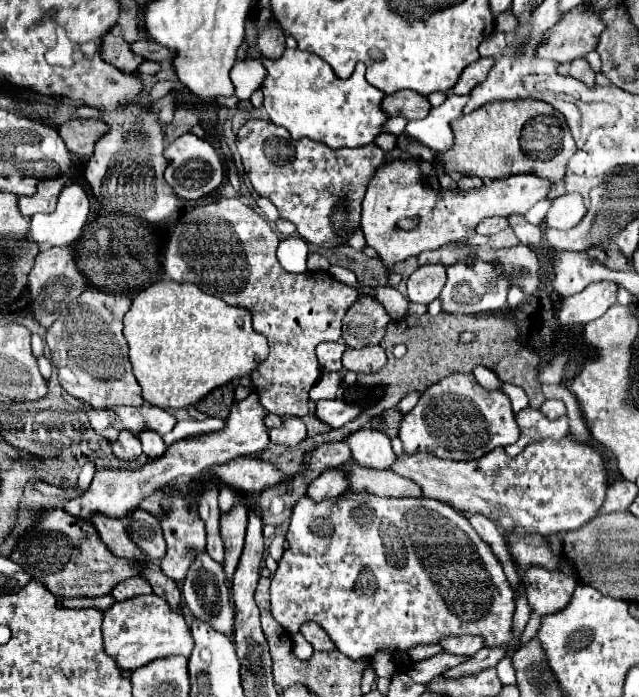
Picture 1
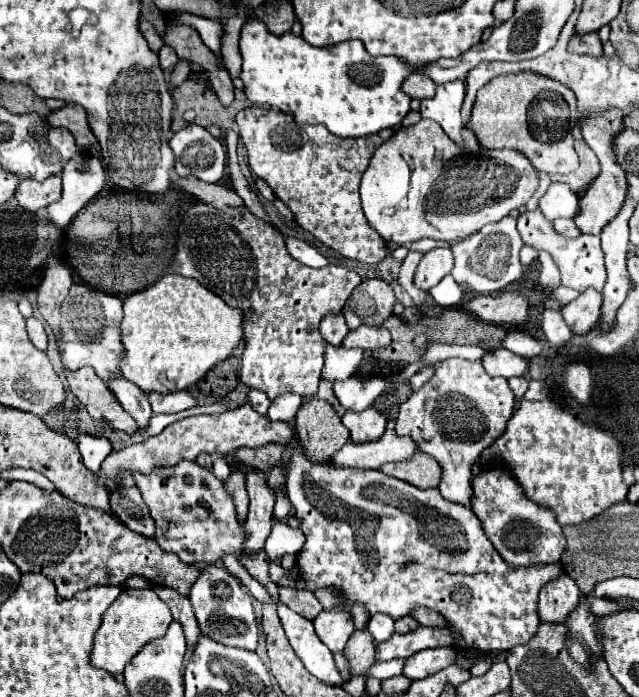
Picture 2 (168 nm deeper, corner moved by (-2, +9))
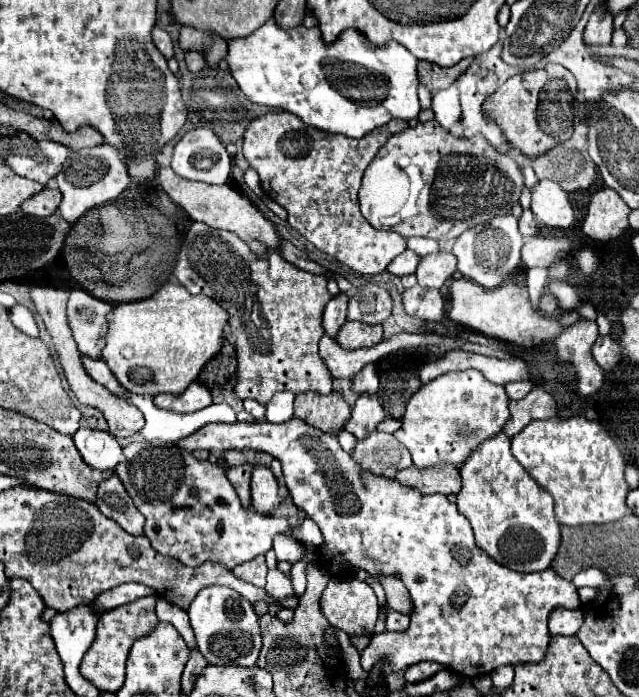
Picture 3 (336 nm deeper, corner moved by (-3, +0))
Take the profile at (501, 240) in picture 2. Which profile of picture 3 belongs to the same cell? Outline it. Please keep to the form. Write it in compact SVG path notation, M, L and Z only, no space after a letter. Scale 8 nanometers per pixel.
M512 214L496 216L474 230L464 232L456 244L452 254L458 258L458 272L462 278L476 282L486 290L500 288L518 268L520 268L520 248L522 248L522 234L518 230L518 220Z

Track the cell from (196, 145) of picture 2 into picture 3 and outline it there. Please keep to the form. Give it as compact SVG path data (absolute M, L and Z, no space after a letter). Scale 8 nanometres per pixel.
M196 128L186 132L174 146L172 170L186 180L226 184L232 160L212 130Z

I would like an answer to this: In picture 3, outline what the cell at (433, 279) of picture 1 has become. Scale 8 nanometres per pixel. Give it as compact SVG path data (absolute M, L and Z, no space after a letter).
M438 252L428 254L420 260L416 268L416 278L424 290L430 290L446 284L454 272L456 272L456 256L450 252Z

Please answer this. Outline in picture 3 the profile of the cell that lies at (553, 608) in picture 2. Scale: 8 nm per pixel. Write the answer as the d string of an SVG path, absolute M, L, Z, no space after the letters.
M554 608L548 616L548 628L550 628L550 634L562 634L562 636L574 636L580 626L584 624L584 614L574 608L574 610L568 610L568 608Z

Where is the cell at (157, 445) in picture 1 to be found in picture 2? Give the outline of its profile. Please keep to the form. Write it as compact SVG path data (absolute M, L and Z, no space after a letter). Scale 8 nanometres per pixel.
M115 375L111 381L107 381L107 385L109 385L111 393L117 397L117 401L121 403L121 407L135 417L137 425L145 427L153 413L147 393L143 393L137 385L133 385L131 381L127 381L121 375Z

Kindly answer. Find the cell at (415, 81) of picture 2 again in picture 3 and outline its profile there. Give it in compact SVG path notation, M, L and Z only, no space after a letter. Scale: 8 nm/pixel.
M466 58L464 62L458 62L456 66L444 70L438 66L432 66L428 62L420 62L420 84L424 84L432 94L444 88L450 88L454 84L454 80L466 70L466 66L470 64L470 58Z

